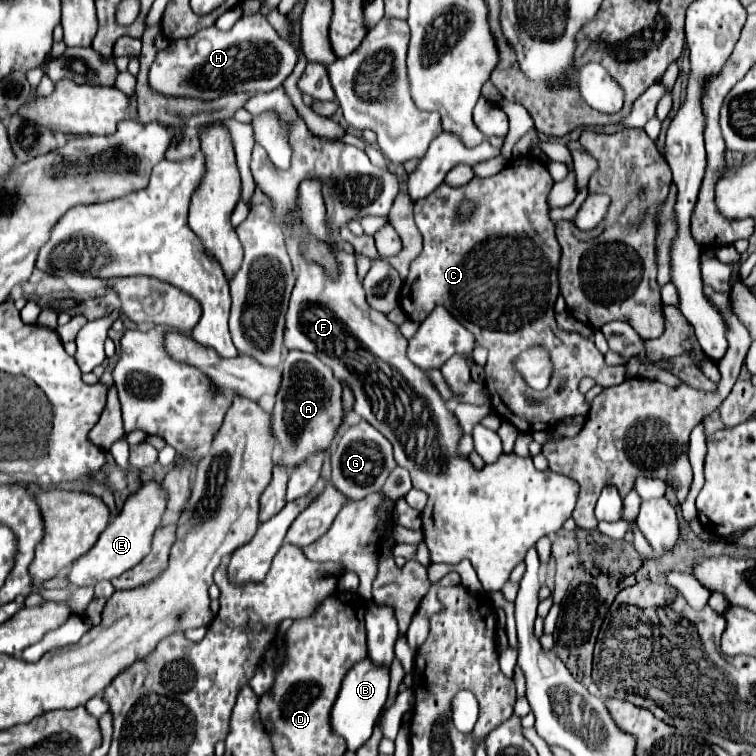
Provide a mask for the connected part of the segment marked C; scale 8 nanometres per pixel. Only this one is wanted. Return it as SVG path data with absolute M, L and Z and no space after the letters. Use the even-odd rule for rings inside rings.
M530 156L512 158L502 172L490 178L474 176L462 188L452 188L448 184L438 186L430 196L414 202L414 220L424 238L424 248L420 256L410 264L408 280L402 290L402 308L410 320L422 322L434 306L444 306L452 312L456 320L460 320L474 336L476 344L488 350L488 362L484 366L486 372L486 388L490 394L492 410L498 418L508 420L520 432L532 434L540 430L550 430L564 416L586 416L590 404L578 392L578 384L582 378L592 378L596 384L608 388L616 386L624 380L624 366L608 368L604 364L604 356L592 344L592 338L582 338L576 332L564 332L556 326L554 320L554 302L560 292L558 284L558 260L560 246L554 238L554 226L548 218L548 192L554 180L546 170L542 160L534 160ZM468 200L474 204L472 214L462 222L458 218L460 204ZM534 346L542 346L548 350L552 360L552 378L546 390L536 392L524 382L520 372L516 370L516 358ZM528 398L538 400L538 404L530 404Z

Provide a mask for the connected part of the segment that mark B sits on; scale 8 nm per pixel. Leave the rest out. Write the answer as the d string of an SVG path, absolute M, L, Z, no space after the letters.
M370 658L356 662L350 668L350 672L346 674L346 678L342 682L342 690L340 690L334 710L332 710L332 728L338 736L344 736L348 750L356 752L370 738L376 716L380 714L380 710L388 698L388 684L390 684L388 668L374 664Z

